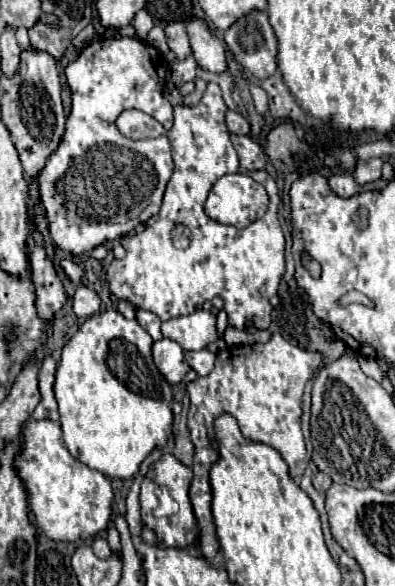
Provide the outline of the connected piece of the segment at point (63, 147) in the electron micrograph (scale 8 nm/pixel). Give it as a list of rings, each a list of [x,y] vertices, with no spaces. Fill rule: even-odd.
[[[106,38],[92,40],[80,56],[66,66],[68,86],[72,90],[72,110],[66,120],[66,130],[60,140],[60,148],[48,156],[38,180],[40,206],[46,214],[48,232],[56,246],[72,256],[90,254],[96,246],[116,240],[124,234],[140,228],[152,218],[162,204],[162,194],[172,172],[172,156],[168,136],[152,140],[130,140],[124,138],[116,128],[116,118],[122,110],[138,108],[154,116],[166,130],[172,128],[172,104],[164,98],[164,84],[168,78],[168,64],[160,52],[142,42],[140,38]]]

